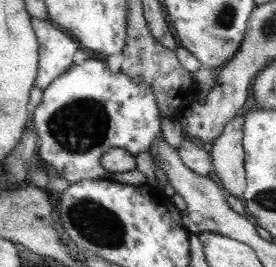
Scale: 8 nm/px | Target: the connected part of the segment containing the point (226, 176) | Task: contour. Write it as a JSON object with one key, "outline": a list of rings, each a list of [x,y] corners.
{"outline":[[[243,115],[233,116],[233,119],[229,123],[226,123],[222,134],[218,135],[218,138],[215,138],[211,143],[212,147],[209,154],[214,174],[222,182],[223,189],[228,194],[239,199],[243,199],[245,192],[245,153],[241,144],[241,140],[243,139],[243,124]]]}

